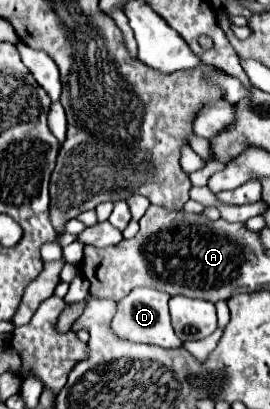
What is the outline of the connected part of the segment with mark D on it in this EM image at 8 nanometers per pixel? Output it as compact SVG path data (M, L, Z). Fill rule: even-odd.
M136 288L126 298L118 302L118 312L112 318L112 332L130 342L144 342L144 344L156 344L162 348L180 348L182 340L174 334L174 328L170 324L170 312L168 312L168 300L170 296L166 292L158 292L154 288Z

